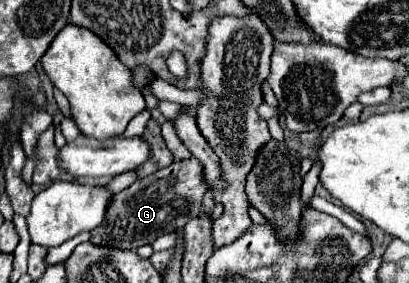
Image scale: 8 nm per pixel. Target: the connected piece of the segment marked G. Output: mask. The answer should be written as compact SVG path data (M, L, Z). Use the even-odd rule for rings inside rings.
M178 160L170 166L136 180L126 190L114 196L110 202L110 210L106 210L106 218L100 226L100 236L92 232L90 242L96 246L110 246L120 250L136 250L144 244L152 244L158 236L168 232L178 232L190 218L200 216L200 202L204 192L208 190L208 182L202 174L202 166L198 160Z

